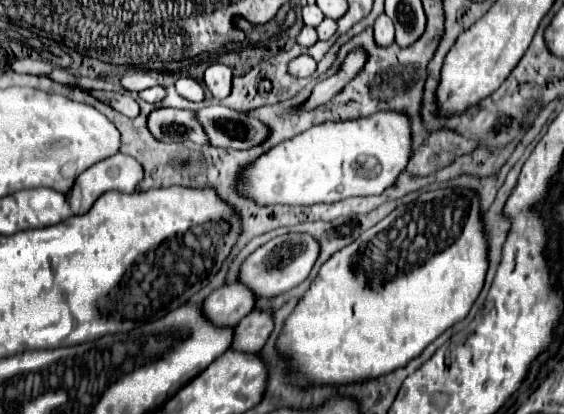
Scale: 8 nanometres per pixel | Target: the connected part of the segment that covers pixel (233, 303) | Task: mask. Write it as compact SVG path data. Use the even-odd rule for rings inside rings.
M238 282L216 288L204 302L202 314L218 328L232 328L254 308L256 296Z

